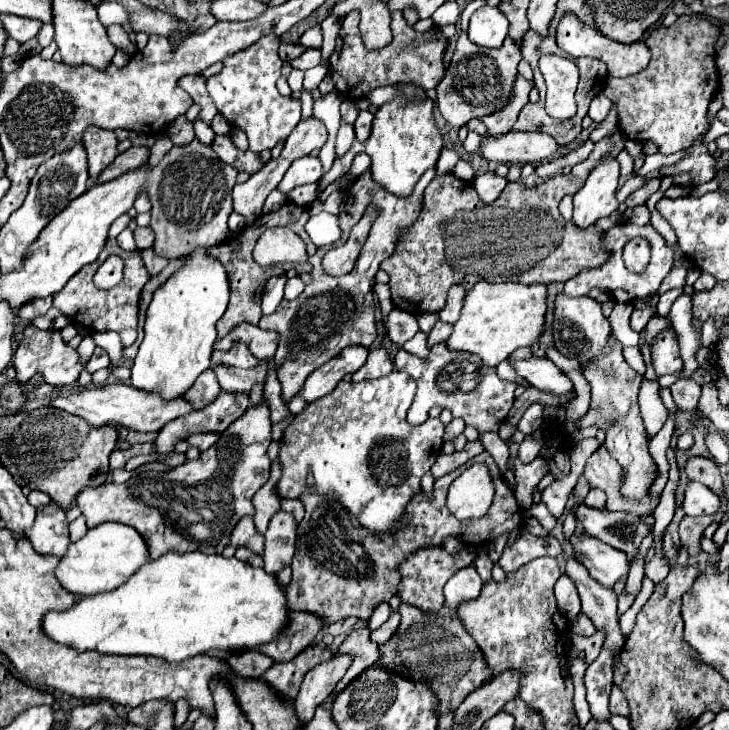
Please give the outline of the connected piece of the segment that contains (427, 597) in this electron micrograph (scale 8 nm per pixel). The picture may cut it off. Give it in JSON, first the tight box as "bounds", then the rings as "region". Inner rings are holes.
{"bounds":[396,546,474,612],"region":[[[430,546],[430,548],[418,548],[414,554],[410,554],[400,566],[400,584],[396,594],[400,596],[402,602],[416,606],[424,612],[436,612],[444,606],[444,596],[442,596],[442,588],[446,584],[446,580],[458,572],[458,568],[464,568],[466,564],[470,564],[474,560],[474,552],[470,550],[460,550],[456,554],[448,554],[442,546]]]}

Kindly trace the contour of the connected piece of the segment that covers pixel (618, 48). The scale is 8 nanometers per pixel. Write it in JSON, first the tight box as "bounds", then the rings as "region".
{"bounds":[556,12,650,78],"region":[[[566,12],[558,26],[556,26],[556,38],[558,38],[558,46],[568,52],[572,58],[580,58],[580,56],[590,56],[590,58],[598,58],[606,64],[608,68],[608,76],[612,78],[620,78],[620,76],[632,76],[638,74],[640,70],[644,70],[648,66],[650,60],[650,50],[646,48],[644,42],[634,42],[634,44],[620,44],[620,42],[612,42],[606,40],[606,36],[602,36],[600,32],[596,32],[594,28],[590,28],[588,24],[584,24],[576,14]]]}

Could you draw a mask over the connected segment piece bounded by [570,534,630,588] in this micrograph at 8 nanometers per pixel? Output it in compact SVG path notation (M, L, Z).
M580 534L572 536L570 544L574 550L574 558L584 564L590 576L594 576L594 580L598 580L606 588L612 588L616 580L630 570L630 562L626 560L626 556L622 556L622 552L618 552L616 548L600 542L598 538Z

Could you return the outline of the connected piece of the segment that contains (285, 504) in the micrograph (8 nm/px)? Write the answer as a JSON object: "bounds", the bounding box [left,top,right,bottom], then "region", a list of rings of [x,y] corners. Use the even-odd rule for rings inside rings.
{"bounds":[282,500,304,524],"region":[[[282,500],[282,510],[290,512],[298,524],[304,518],[304,504],[300,500]]]}

